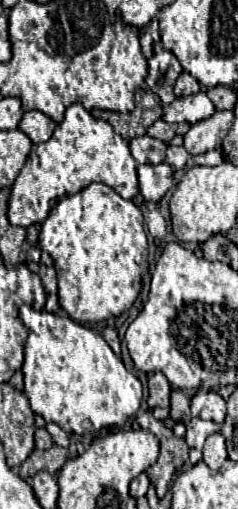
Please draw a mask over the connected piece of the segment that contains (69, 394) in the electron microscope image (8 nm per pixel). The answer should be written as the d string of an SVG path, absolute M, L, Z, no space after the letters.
M22 305L18 317L28 329L24 345L24 393L30 401L30 407L36 415L42 415L44 421L60 425L66 433L94 433L104 427L122 427L130 417L136 415L142 401L142 383L132 375L122 359L114 355L110 345L96 331L74 323L66 315L56 315L48 311L34 311L30 305Z

